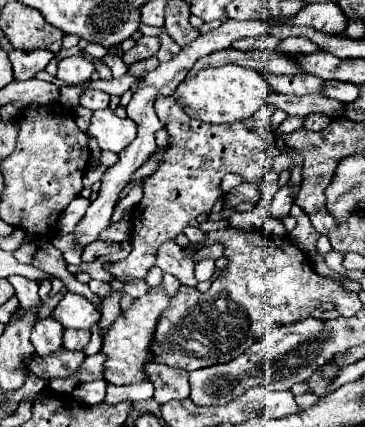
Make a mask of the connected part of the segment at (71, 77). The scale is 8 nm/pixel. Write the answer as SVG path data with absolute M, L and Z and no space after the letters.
M76 55L76 57L64 57L58 61L56 77L62 79L64 83L76 85L82 81L88 81L92 73L94 73L94 65L82 55Z

